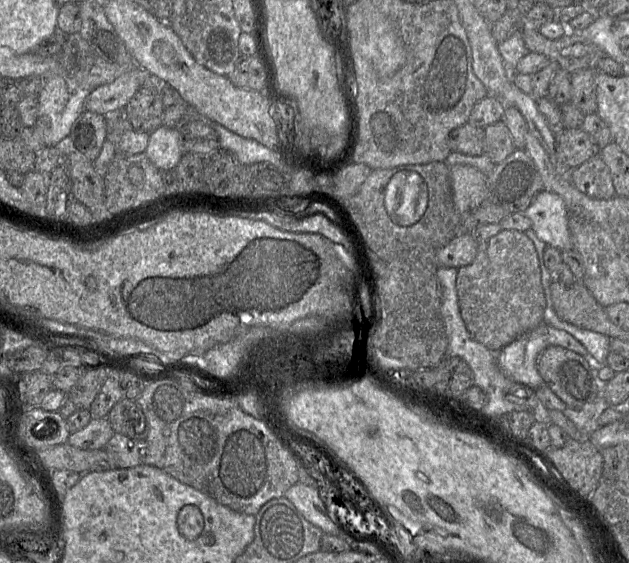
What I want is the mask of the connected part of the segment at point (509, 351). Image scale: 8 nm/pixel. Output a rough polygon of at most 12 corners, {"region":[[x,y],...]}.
{"region":[[541,323],[498,351],[510,380],[545,385],[538,357],[549,346],[593,358],[578,340]]}

